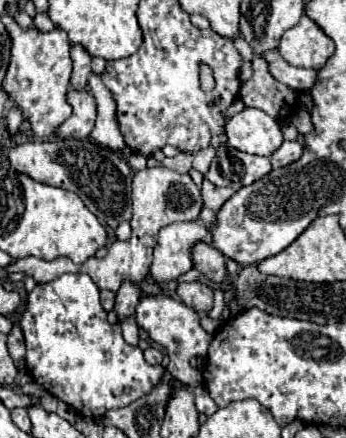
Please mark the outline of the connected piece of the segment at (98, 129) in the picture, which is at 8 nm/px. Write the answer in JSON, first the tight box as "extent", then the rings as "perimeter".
{"extent":[89,72,125,152],"perimeter":[[[91,72],[89,76],[89,92],[95,96],[97,102],[97,122],[95,128],[91,132],[91,138],[115,152],[123,152],[125,150],[125,142],[123,136],[119,132],[119,124],[115,120],[115,102],[109,94],[109,90],[105,88],[105,84],[101,82],[101,76]]]}

